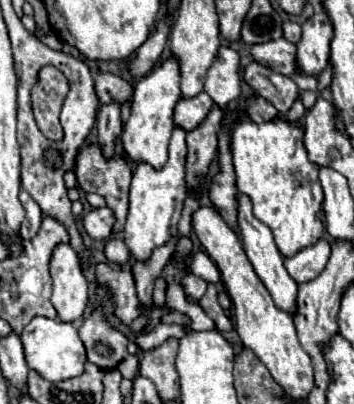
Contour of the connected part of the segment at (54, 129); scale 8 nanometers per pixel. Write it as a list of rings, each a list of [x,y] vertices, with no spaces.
[[[45,66],[39,72],[39,82],[31,90],[33,114],[37,120],[39,130],[49,140],[63,140],[63,128],[59,124],[59,108],[63,104],[63,74],[53,68]]]

